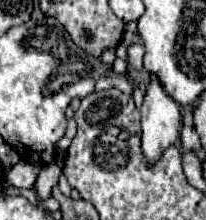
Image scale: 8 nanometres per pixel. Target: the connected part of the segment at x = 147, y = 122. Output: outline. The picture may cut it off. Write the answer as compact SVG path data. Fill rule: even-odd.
M156 78L150 80L142 112L142 154L148 166L154 166L160 156L176 144L182 128L180 106L166 96Z

